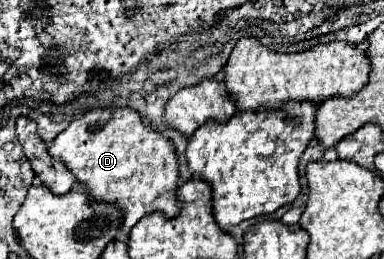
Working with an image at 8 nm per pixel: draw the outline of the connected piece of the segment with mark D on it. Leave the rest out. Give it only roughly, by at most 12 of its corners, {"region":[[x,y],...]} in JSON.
{"region":[[92,110],[48,146],[120,232],[174,218],[172,142],[138,112]]}

